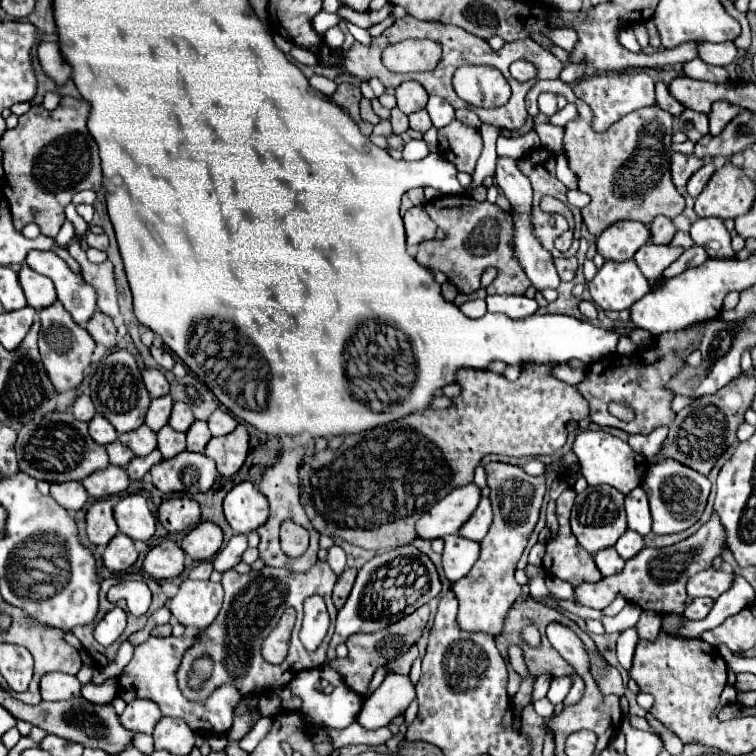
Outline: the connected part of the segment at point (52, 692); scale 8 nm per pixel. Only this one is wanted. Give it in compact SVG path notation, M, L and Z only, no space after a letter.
M46 673L40 681L40 691L44 701L62 701L82 697L82 685L74 675L66 673Z

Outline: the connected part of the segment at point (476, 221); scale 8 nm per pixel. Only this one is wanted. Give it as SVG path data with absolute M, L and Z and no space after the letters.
M442 195L434 201L428 201L424 209L446 235L444 239L432 239L420 243L416 261L434 271L444 271L460 293L474 293L476 289L480 289L480 277L488 267L498 269L496 279L486 289L488 295L526 293L530 281L526 281L526 275L522 273L522 269L518 269L518 263L510 253L510 233L512 233L510 213L504 213L496 203L488 201L478 203L470 195Z

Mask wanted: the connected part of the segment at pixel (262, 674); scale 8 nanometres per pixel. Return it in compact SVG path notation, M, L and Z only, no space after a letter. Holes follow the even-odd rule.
M318 561L308 573L294 573L288 569L274 569L274 567L264 567L260 571L250 571L246 575L240 575L234 569L226 571L222 575L224 605L222 605L218 617L196 635L198 639L184 653L177 670L178 686L182 694L192 701L205 700L212 693L212 689L216 689L220 685L234 685L242 697L260 695L260 693L268 691L270 685L272 685L272 691L282 685L288 685L302 669L322 667L326 663L326 651L328 651L328 643L332 637L332 627L330 627L330 633L326 635L326 639L322 641L322 645L312 653L306 651L302 647L302 643L298 643L298 627L294 627L288 657L282 665L272 665L262 657L262 641L274 629L274 623L278 623L278 619L286 607L294 607L298 613L302 613L302 603L310 595L320 595L326 601L330 619L334 623L336 607L332 605L332 587L334 587L336 579L338 579L336 573L324 561ZM202 655L210 655L214 659L216 667L204 687L199 691L194 691L188 685L190 665L192 665L194 657L202 657Z

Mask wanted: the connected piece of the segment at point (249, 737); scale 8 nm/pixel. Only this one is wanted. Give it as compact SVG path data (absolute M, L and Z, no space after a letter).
M271 717L260 718L252 728L252 730L245 735L240 741L239 745L247 752L252 751L252 747L255 747L266 736L272 726Z

